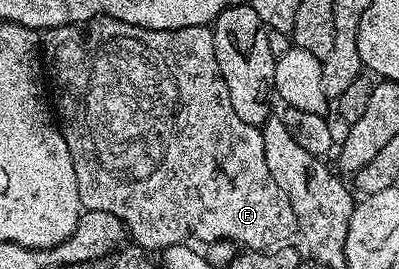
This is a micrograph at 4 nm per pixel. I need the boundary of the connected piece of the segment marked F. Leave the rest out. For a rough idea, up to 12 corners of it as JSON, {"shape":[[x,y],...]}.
{"shape":[[210,25],[41,34],[83,210],[263,252],[293,208]]}

